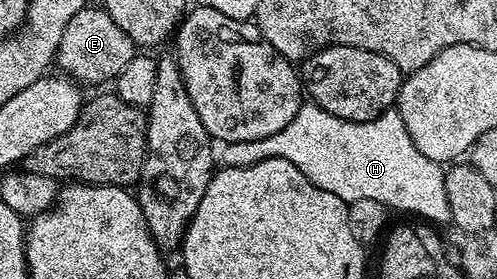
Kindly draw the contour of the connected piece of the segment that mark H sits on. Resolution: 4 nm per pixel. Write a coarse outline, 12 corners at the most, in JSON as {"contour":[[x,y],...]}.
{"contour":[[305,103],[226,169],[286,159],[345,203],[452,220],[441,162],[395,108],[347,121]]}

